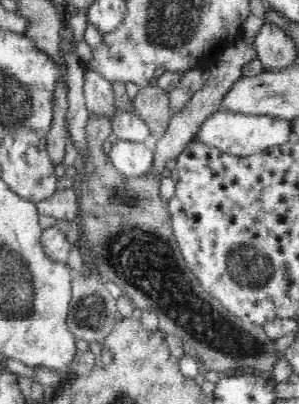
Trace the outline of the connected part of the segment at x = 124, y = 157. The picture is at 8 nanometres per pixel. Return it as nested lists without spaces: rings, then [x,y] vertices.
[[[121,139],[113,143],[108,157],[117,174],[125,180],[147,174],[153,163],[152,153],[143,142],[136,143]]]

